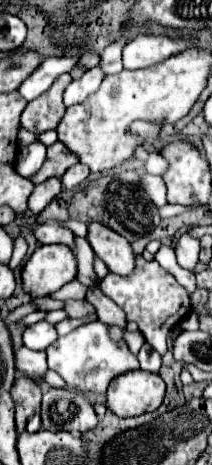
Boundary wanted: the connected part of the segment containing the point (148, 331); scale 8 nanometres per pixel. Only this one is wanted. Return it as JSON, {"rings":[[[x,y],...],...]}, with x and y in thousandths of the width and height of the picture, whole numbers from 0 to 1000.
{"rings":[[[646,551],[646,576],[599,598],[514,585],[476,602],[476,624],[486,624],[486,632],[533,641],[533,649],[590,667],[599,692],[656,697],[656,710],[675,714],[693,740],[712,740],[750,761],[778,761],[778,753],[788,753],[797,710],[825,697],[844,697],[854,684],[901,662],[892,628],[825,602],[825,594],[778,585],[731,559],[693,563],[675,551]]]}

